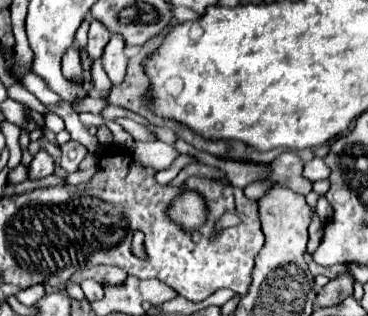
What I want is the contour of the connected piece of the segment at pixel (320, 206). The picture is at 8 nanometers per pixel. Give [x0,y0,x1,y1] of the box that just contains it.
[315,196,332,224]

